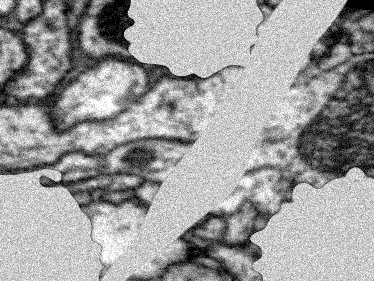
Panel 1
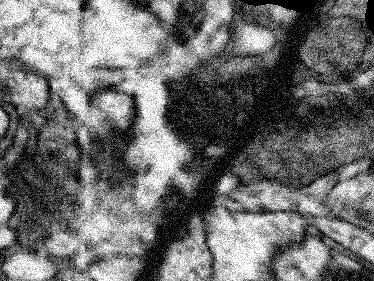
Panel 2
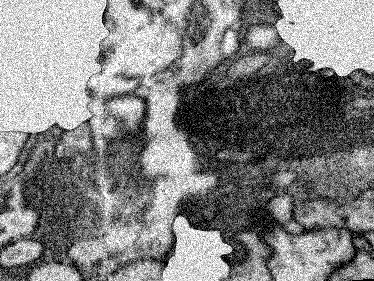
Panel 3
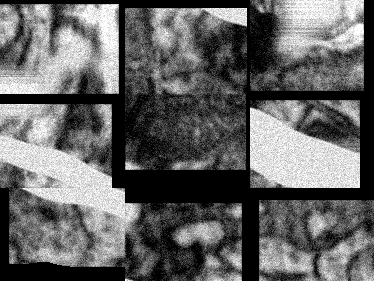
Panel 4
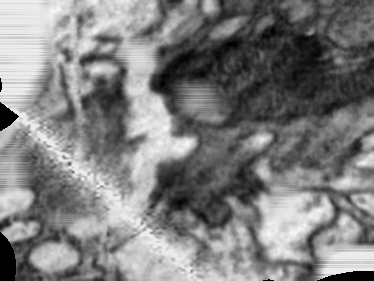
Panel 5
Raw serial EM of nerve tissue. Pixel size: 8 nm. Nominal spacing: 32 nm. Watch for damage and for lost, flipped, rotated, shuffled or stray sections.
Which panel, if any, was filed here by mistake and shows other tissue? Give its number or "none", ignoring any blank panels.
1

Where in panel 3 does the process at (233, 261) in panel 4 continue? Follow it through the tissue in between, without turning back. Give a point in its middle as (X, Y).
(359, 216)

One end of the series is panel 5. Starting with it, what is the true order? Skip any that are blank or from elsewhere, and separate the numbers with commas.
5, 3, 2, 4

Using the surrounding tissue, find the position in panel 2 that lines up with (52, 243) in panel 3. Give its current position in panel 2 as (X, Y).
(28, 231)

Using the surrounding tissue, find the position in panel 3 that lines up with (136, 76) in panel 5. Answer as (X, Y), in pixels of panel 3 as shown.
(158, 114)

